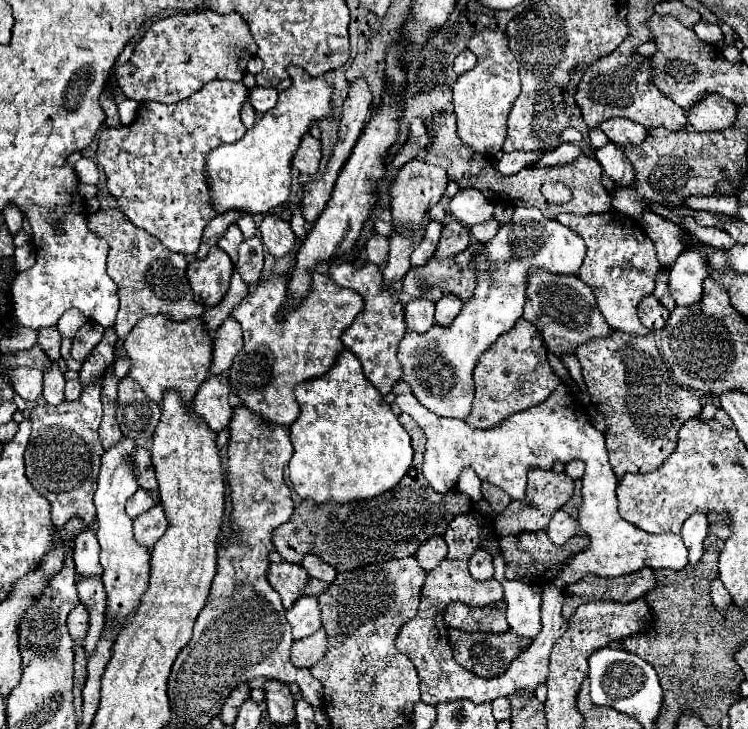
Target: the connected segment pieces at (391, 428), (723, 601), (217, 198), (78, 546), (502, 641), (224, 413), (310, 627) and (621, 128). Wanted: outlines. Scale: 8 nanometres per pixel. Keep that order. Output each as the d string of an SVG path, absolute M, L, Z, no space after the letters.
M344 349L334 367L322 377L314 381L304 381L294 387L296 401L300 405L298 419L290 425L290 441L294 445L294 455L288 463L288 475L294 485L294 491L302 499L314 499L316 503L326 501L358 501L358 499L372 499L382 491L392 489L412 465L412 445L410 435L400 425L398 417L392 413L390 405L384 401L378 389L366 379L362 371L362 363L358 357Z
M714 579L710 583L710 603L722 613L732 605L732 597L720 579Z
M290 67L288 73L292 87L278 95L276 107L264 113L242 139L216 147L206 157L206 183L210 187L210 205L216 213L242 211L258 215L268 213L288 199L292 157L310 125L328 115L332 97L332 87L324 77L308 77L300 67Z
M86 527L74 539L74 555L72 557L74 557L76 573L80 577L100 577L102 565L100 565L98 555L100 555L100 547L98 547L98 539L94 535L94 527Z
M450 629L448 639L450 639L454 659L464 669L468 669L468 671L472 671L480 677L498 677L498 675L502 675L510 667L510 663L520 655L520 651L526 645L530 645L530 639L518 637L512 631L500 633L500 635L488 635L488 633L466 633L466 631L458 631L458 629Z
M216 375L216 377L208 377L200 385L200 389L192 401L192 411L198 417L202 417L214 433L220 433L230 423L232 413L230 413L228 393L230 393L228 377Z
M300 597L288 611L286 619L292 627L294 639L304 639L320 629L320 607L318 597Z
M608 119L606 123L600 125L600 129L616 145L640 145L648 135L646 127L642 127L630 119Z

